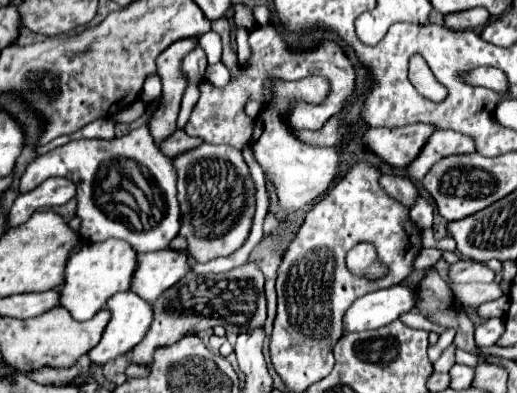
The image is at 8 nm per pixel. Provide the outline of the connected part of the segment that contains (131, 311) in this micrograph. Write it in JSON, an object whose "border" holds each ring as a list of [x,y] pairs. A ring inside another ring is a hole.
{"border":[[[130,292],[114,294],[106,302],[106,308],[110,310],[112,318],[110,318],[110,322],[108,322],[104,334],[102,334],[102,340],[98,342],[98,346],[88,352],[90,360],[94,364],[98,364],[98,366],[102,366],[108,360],[114,360],[116,356],[126,354],[128,350],[132,350],[144,338],[144,334],[146,334],[146,330],[148,330],[148,326],[152,322],[152,306],[146,300],[142,300],[142,298],[138,298],[136,294],[130,294]]]}

